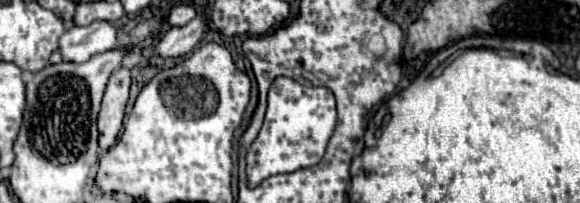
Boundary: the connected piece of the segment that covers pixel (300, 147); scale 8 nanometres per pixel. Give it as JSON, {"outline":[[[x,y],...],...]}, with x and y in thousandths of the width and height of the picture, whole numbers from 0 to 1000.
{"outline":[[[491,374],[474,384],[464,443],[464,522],[453,631],[426,759],[429,916],[443,916],[450,887],[471,857],[509,847],[516,828],[547,808],[560,759],[560,719],[578,640],[578,601],[581,601],[578,473],[567,433],[519,424],[505,384]]]}

